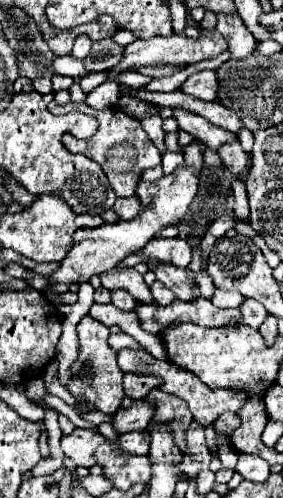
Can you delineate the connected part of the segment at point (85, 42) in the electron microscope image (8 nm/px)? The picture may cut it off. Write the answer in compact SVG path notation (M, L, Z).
M79 35L75 39L75 45L73 45L71 55L77 57L77 59L85 59L89 55L89 51L91 51L91 45L93 45L93 41L87 35Z

